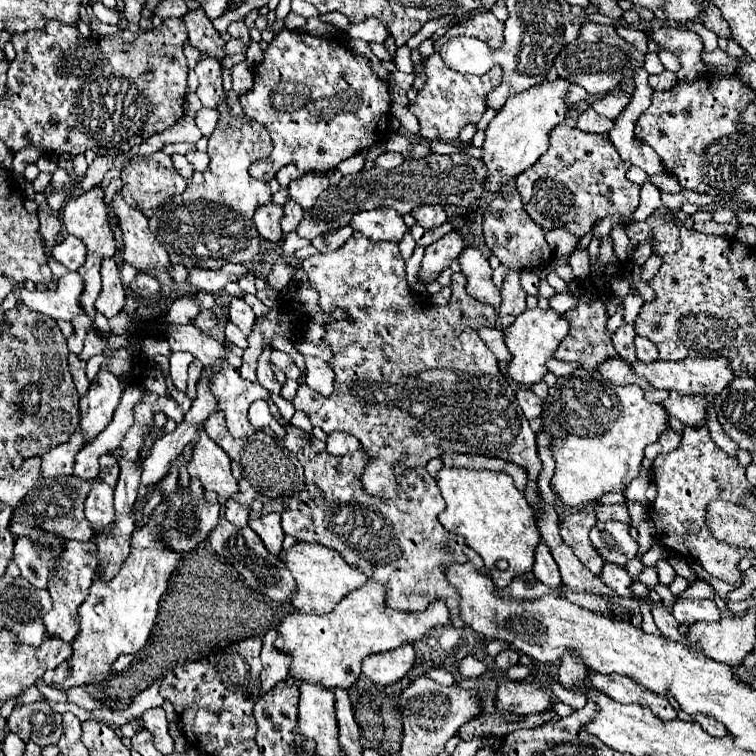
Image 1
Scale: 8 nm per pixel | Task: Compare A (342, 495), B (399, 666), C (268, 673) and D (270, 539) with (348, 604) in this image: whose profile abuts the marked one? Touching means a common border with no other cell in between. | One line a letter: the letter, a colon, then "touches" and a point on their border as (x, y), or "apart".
A: touches (407, 610)
B: touches (381, 652)
C: touches (282, 653)
D: apart

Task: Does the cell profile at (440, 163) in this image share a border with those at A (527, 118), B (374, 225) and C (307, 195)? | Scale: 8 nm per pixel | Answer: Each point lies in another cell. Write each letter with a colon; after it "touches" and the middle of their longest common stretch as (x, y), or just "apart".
A: touches (485, 173)
B: touches (377, 208)
C: touches (317, 198)

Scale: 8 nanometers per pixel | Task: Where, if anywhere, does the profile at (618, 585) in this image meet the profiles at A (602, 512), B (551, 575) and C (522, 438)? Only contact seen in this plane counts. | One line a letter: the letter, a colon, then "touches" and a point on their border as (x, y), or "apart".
A: apart
B: apart
C: touches (612, 588)

